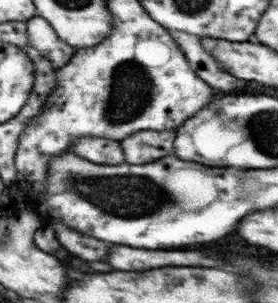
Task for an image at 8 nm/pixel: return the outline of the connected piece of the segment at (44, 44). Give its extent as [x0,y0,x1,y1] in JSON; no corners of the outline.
[25,16,75,69]

